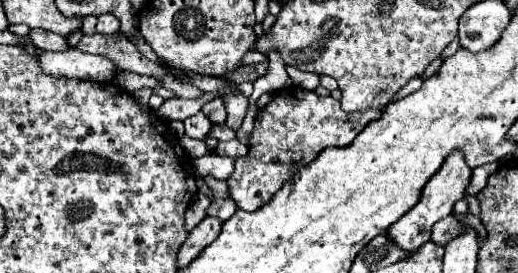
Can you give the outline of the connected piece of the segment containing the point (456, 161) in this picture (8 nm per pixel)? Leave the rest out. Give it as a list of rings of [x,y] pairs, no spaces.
[[[454,151],[450,155],[450,159],[446,159],[442,163],[438,173],[426,183],[420,201],[414,205],[414,211],[410,211],[410,215],[406,215],[406,219],[400,219],[398,223],[394,223],[394,227],[390,227],[390,237],[394,237],[398,247],[406,247],[406,251],[418,251],[426,241],[430,241],[432,225],[436,221],[440,221],[442,217],[452,213],[454,203],[464,197],[466,187],[470,183],[470,177],[472,177],[472,169],[466,165],[464,153]]]

